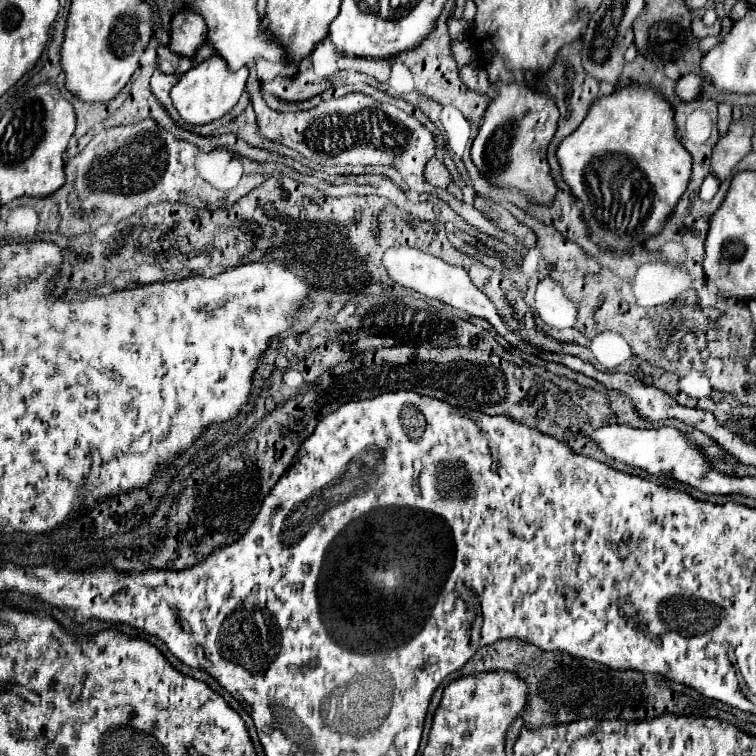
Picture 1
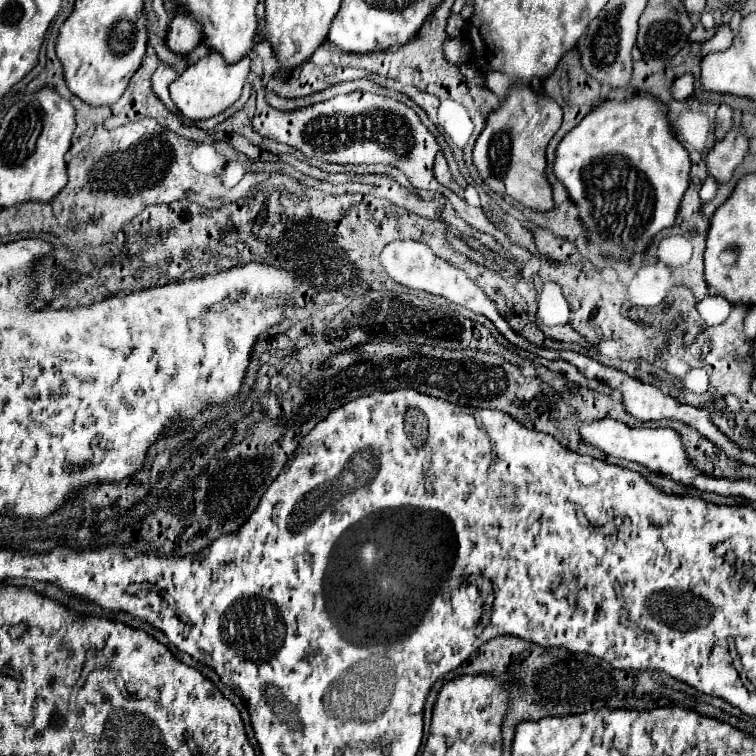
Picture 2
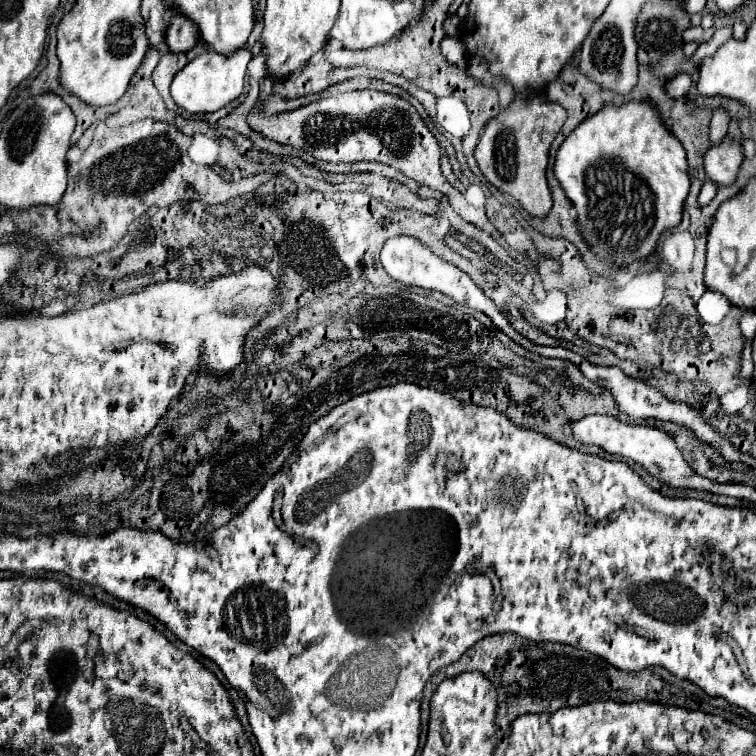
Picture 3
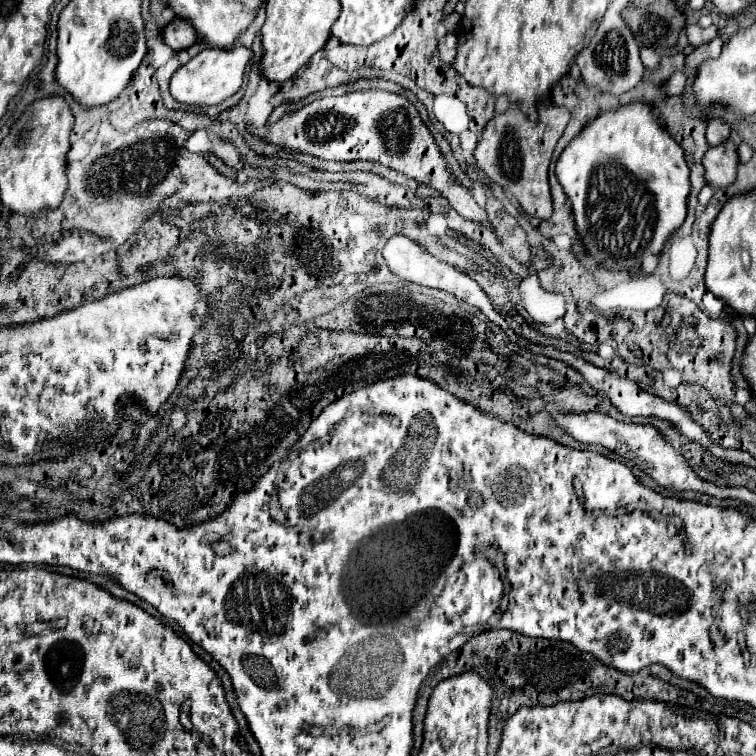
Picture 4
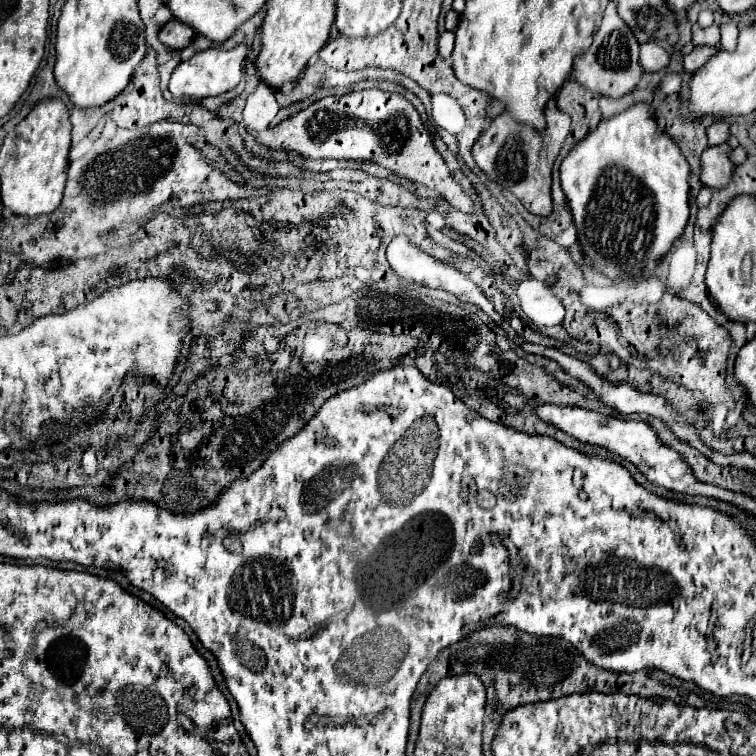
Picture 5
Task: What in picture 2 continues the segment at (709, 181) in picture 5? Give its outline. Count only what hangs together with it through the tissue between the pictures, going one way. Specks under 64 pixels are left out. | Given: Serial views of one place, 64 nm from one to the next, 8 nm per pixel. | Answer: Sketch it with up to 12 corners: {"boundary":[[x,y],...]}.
{"boundary":[[730,130],[706,156],[706,168],[726,184],[748,154],[742,130]]}

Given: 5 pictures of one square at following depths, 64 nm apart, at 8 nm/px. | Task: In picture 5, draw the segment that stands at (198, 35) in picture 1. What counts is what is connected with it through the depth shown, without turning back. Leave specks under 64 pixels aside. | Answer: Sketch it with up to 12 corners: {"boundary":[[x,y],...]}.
{"boundary":[[170,20],[160,30],[160,42],[170,50],[186,48],[194,30]]}

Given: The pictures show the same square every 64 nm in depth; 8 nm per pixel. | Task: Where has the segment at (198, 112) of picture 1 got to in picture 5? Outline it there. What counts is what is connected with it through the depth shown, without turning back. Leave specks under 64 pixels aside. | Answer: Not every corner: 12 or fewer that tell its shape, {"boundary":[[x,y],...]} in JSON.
{"boundary":[[246,44],[208,48],[176,66],[170,92],[220,96],[242,78]]}

